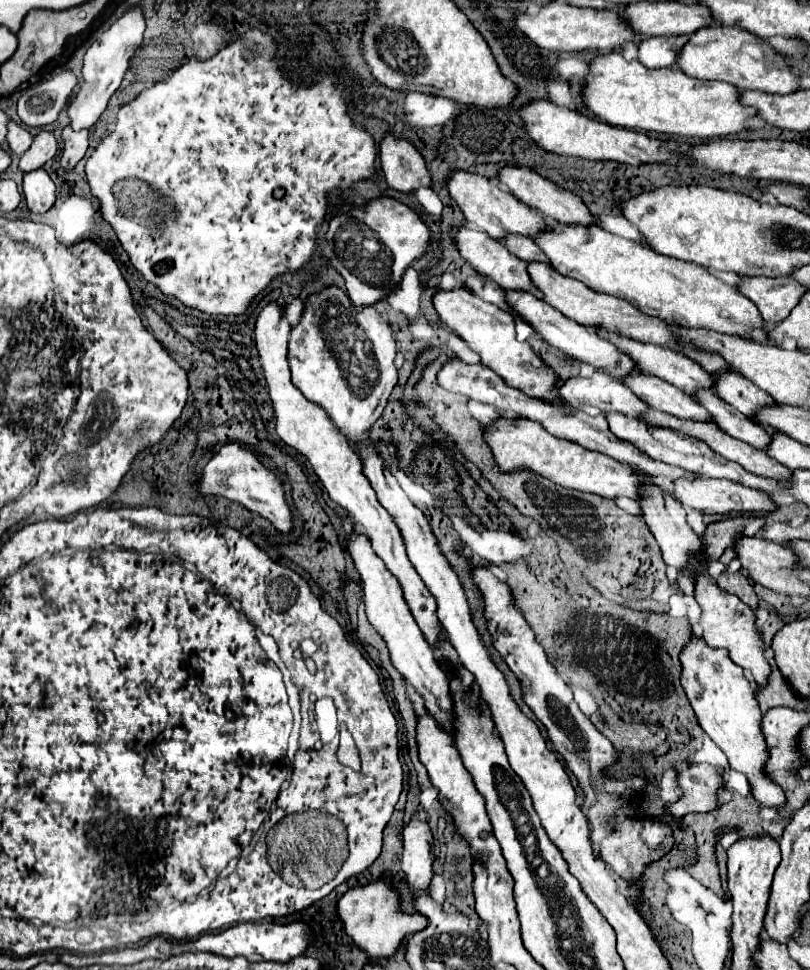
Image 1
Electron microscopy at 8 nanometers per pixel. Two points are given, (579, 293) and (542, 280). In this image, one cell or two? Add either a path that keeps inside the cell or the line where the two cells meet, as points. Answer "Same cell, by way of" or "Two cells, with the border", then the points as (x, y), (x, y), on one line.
Same cell, by way of (560, 290)

